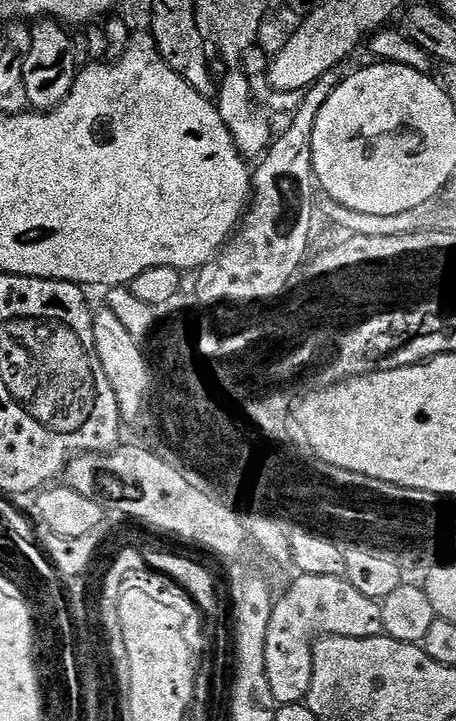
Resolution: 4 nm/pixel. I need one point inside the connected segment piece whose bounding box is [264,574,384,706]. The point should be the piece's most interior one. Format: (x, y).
(313, 606)

